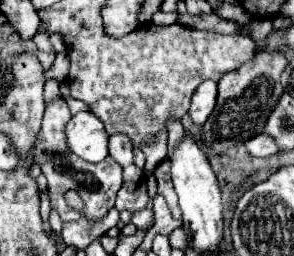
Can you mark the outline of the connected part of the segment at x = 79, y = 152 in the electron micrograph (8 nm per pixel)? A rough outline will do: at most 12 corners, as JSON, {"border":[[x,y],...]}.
{"border":[[84,110],[64,128],[70,152],[88,162],[108,156],[108,134]]}

